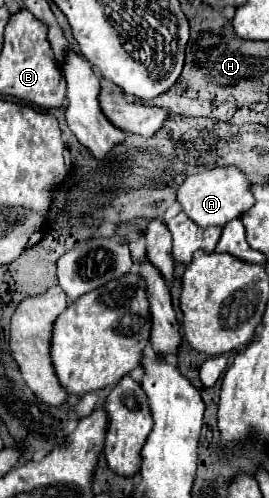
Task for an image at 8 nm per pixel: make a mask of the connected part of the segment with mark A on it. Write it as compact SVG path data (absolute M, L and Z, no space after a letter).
M225 166L225 168L213 168L201 174L189 176L177 190L177 202L181 204L183 212L201 228L209 226L225 226L229 220L239 218L249 206L253 206L253 196L249 192L249 182L247 178L239 172L235 166Z

